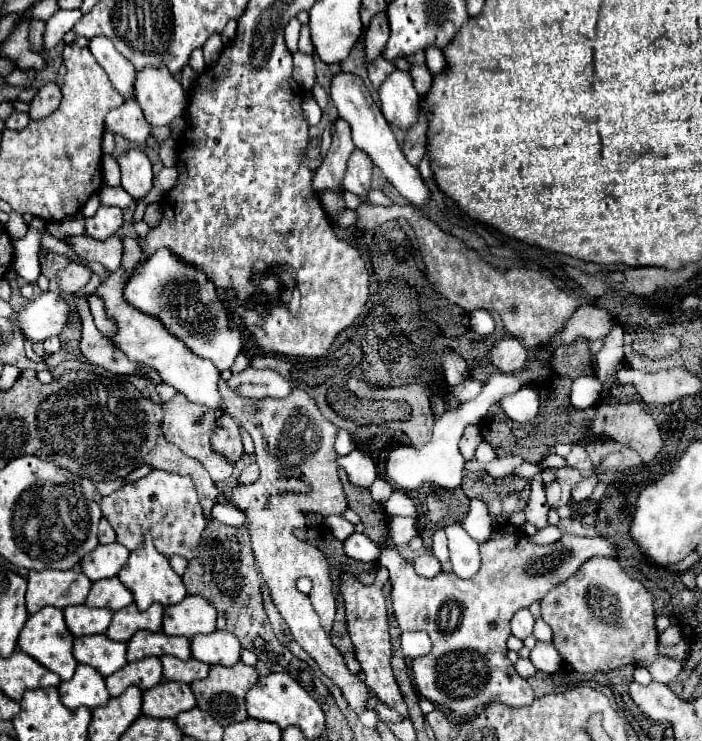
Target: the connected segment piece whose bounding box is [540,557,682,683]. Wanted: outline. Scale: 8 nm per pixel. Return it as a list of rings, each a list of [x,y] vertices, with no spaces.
[[[594,557],[580,565],[580,569],[554,587],[542,601],[542,619],[552,627],[554,631],[554,647],[558,649],[560,657],[578,673],[590,673],[590,671],[612,671],[620,669],[624,665],[636,665],[636,663],[650,663],[650,673],[654,675],[654,681],[658,683],[670,683],[674,681],[682,669],[682,663],[678,659],[656,659],[658,653],[658,633],[656,633],[656,613],[654,613],[654,601],[652,595],[646,591],[646,587],[630,579],[626,571],[620,567],[620,563],[614,557]]]

